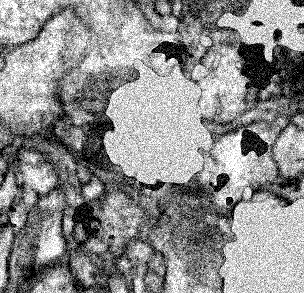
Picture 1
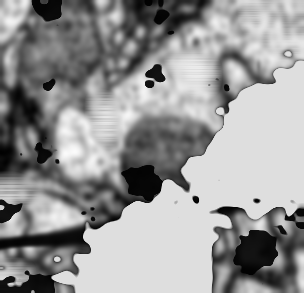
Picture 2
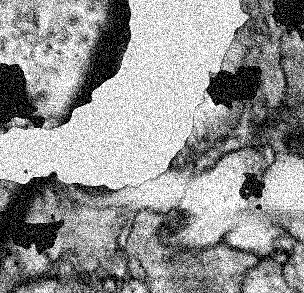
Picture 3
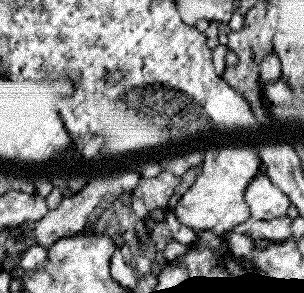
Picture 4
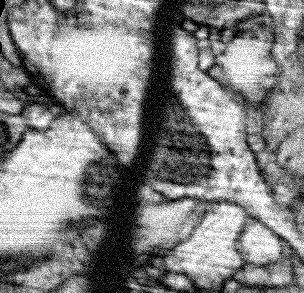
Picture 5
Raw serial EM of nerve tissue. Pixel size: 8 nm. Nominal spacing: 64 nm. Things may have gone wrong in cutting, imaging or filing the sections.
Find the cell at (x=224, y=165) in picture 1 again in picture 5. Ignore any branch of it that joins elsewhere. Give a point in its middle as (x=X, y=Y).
(x=209, y=258)

